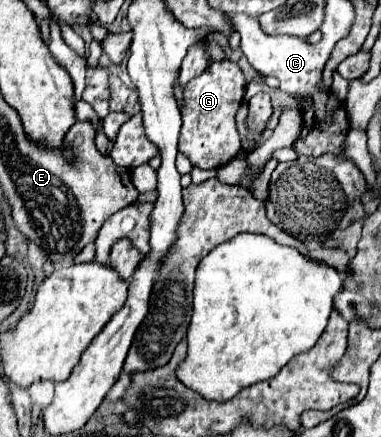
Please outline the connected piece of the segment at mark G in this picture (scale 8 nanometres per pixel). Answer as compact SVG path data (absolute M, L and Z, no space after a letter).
M228 59L212 63L202 75L186 83L182 91L184 107L182 111L182 135L178 139L178 151L184 153L194 167L218 169L234 159L238 151L238 131L236 131L236 111L244 97L246 79L240 67Z

